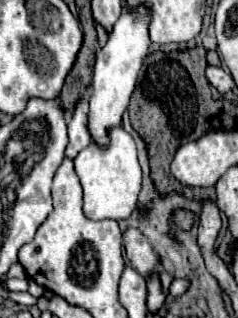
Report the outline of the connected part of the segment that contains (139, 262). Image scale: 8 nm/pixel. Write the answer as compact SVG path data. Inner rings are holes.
M127 228L123 232L123 246L125 246L125 256L139 274L149 272L149 268L153 268L153 260L157 260L159 264L157 252L137 228Z

